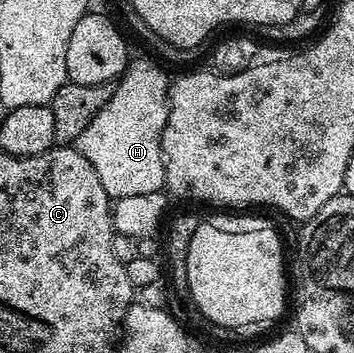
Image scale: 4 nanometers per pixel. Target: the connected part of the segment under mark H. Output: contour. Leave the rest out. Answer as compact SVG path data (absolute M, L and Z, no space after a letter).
M132 57L128 61L127 67L123 69L122 74L119 75L115 82L116 92L112 98L100 111L96 112L93 120L90 120L89 126L81 132L77 148L81 152L81 156L85 156L85 160L89 160L89 164L93 164L93 172L97 172L97 180L101 180L101 188L105 188L108 198L114 200L117 198L124 198L125 196L145 196L145 192L157 192L163 190L167 177L165 176L165 164L163 163L163 129L167 123L167 97L171 94L172 79L167 78L167 74L162 70L160 63L154 57L149 58L135 58Z

